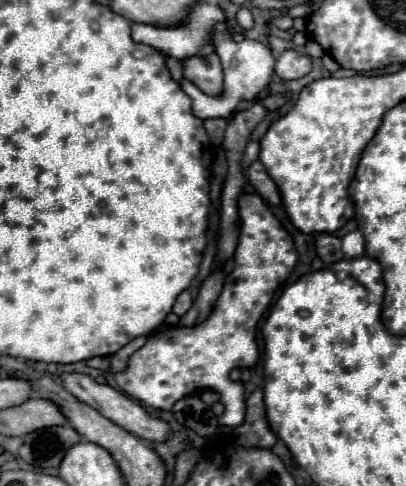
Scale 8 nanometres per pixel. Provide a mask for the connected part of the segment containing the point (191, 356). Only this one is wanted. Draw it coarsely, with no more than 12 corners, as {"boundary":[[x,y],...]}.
{"boundary":[[240,195],[234,271],[210,317],[168,325],[114,375],[146,407],[212,389],[244,421],[230,371],[294,269],[288,231]]}

